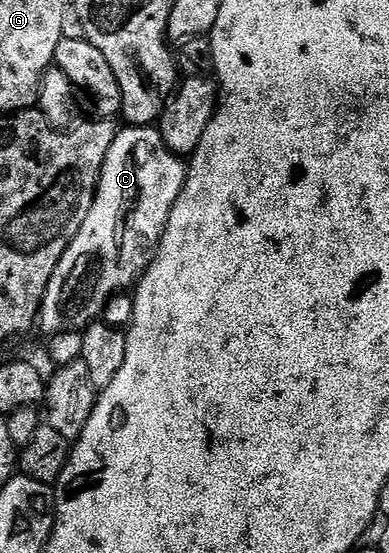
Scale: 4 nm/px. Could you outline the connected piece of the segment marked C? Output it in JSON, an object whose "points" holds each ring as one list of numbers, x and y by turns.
{"points":[[126,125,124,129,114,133,113,143,101,169,101,179,97,181,97,195,93,198,91,212,87,212,83,228,79,228,67,252,63,252,63,260,59,260,55,276,51,276,51,284,47,284,39,315,39,330,45,336,65,334,68,330,83,332,102,317,105,305,116,294,124,290,132,291,136,287,153,262,153,255,157,253,157,246,167,228,171,208,185,187,186,163,167,149,160,129,131,125]]}

